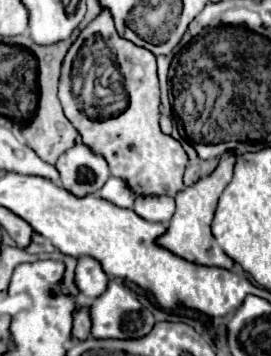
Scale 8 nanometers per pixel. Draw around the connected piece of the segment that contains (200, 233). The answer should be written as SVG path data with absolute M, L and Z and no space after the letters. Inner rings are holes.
M226 152L220 158L218 166L212 174L200 178L192 188L184 188L182 192L176 194L176 198L174 198L176 212L174 212L172 220L168 222L168 232L158 240L160 246L164 246L172 254L176 254L188 262L194 262L194 264L232 268L232 264L234 264L232 258L228 258L224 254L224 250L220 250L220 246L216 246L216 238L212 238L212 218L214 218L214 210L216 210L220 194L232 180L234 164L236 164L236 152Z

